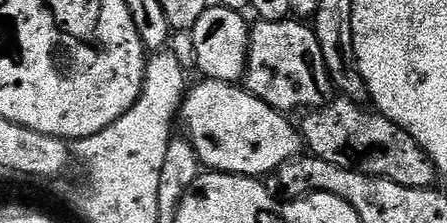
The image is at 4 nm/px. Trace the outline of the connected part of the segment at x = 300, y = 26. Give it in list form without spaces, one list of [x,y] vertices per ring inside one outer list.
[[[252,18],[243,33],[243,61],[235,83],[243,94],[272,109],[296,107],[304,113],[318,111],[333,98],[331,78],[314,30],[306,22],[267,23]]]

